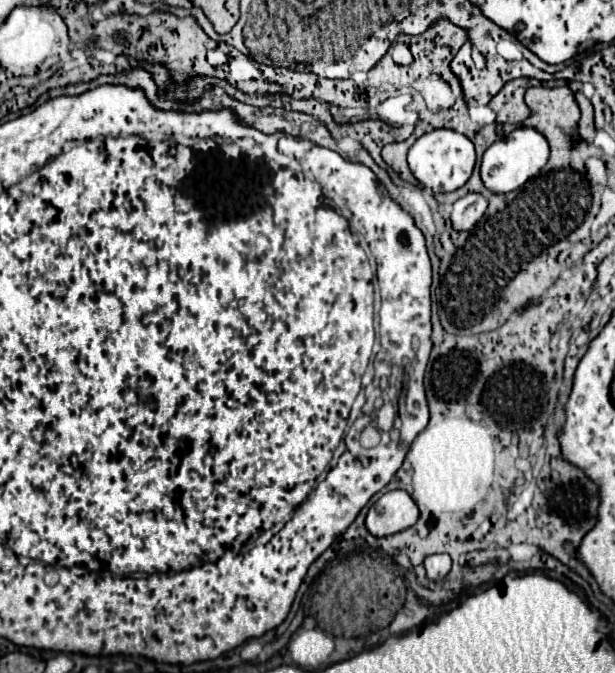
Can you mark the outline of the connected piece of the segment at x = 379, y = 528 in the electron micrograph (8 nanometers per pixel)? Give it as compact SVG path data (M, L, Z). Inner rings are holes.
M392 490L392 492L386 492L368 510L366 528L374 536L382 538L414 526L418 516L420 516L418 506L410 494L406 490ZM376 506L378 506L378 512L376 512Z

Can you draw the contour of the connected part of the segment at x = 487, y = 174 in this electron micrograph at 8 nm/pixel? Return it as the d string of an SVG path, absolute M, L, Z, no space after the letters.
M520 126L516 130L512 130L508 136L504 136L500 142L494 142L482 158L482 166L480 166L480 174L484 180L484 186L492 192L512 192L520 186L524 186L532 176L536 176L542 166L548 162L550 156L550 146L548 140L534 128L526 128Z

